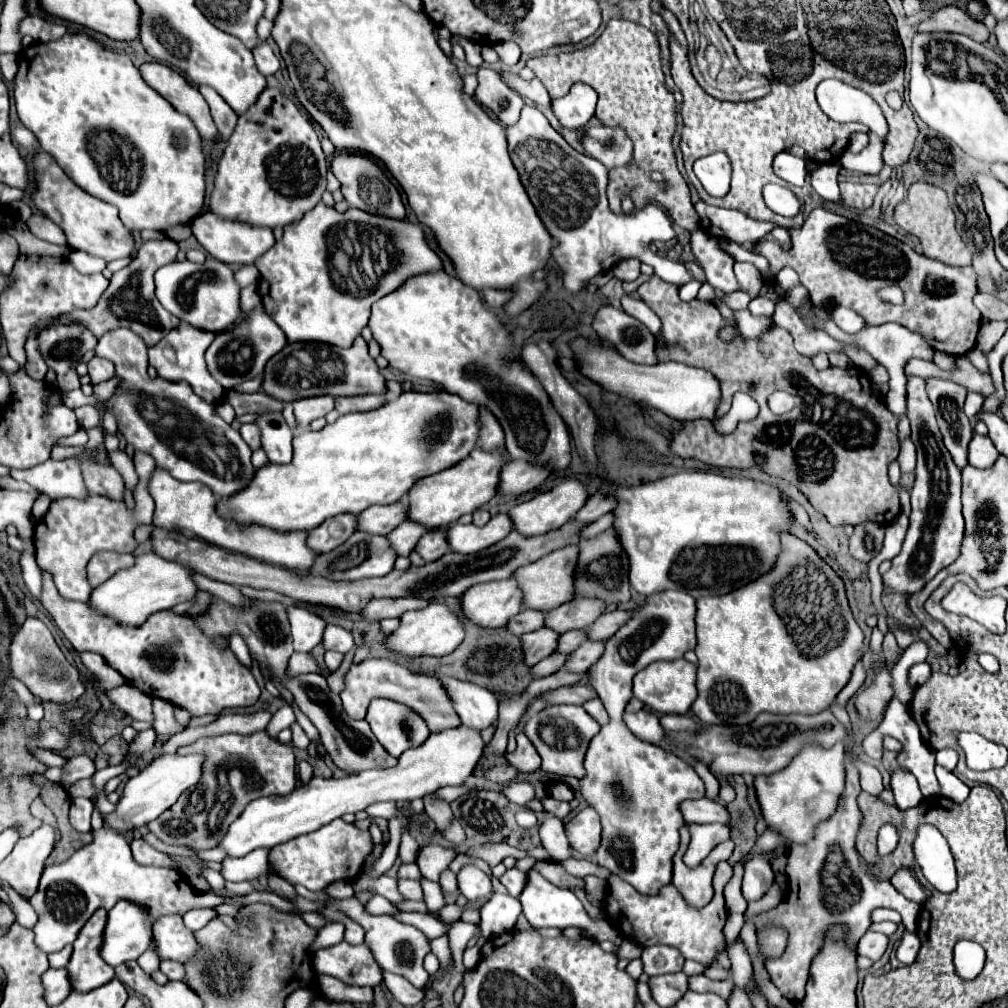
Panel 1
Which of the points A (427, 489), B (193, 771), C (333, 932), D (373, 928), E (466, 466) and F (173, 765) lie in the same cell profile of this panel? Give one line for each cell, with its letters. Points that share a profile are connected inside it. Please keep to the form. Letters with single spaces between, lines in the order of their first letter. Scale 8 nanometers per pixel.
A E
B F
C
D

